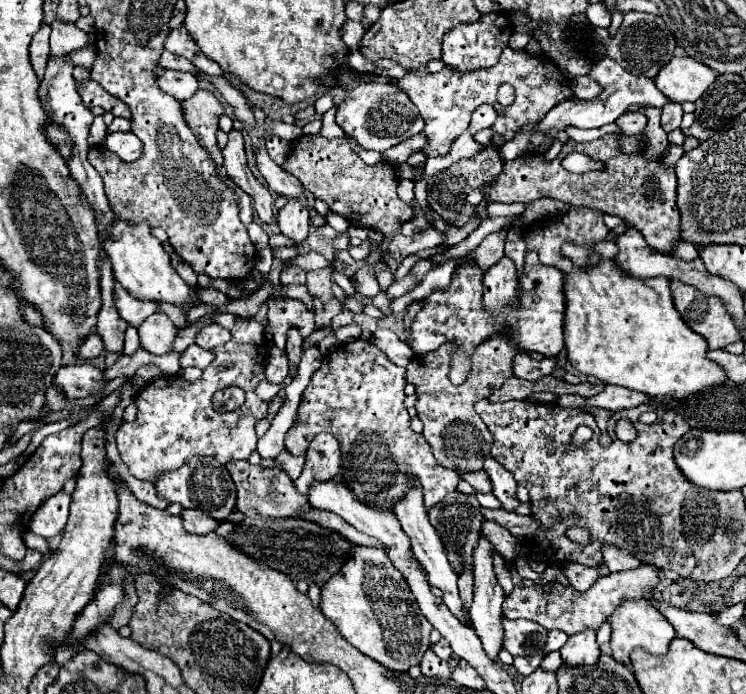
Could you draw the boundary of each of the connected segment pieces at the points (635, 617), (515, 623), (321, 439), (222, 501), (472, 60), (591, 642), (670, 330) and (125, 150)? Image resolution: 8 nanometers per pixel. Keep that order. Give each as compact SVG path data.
M624 600L622 606L618 606L616 612L608 618L608 622L612 624L612 638L610 638L612 658L620 660L626 666L630 666L632 650L642 648L650 654L664 654L668 652L670 642L676 636L672 624L652 604L648 604L648 600Z
M504 618L504 648L512 656L532 656L544 650L548 630L530 620Z
M318 434L312 440L306 454L310 454L310 460L306 460L302 474L294 480L296 492L304 496L308 496L310 486L314 482L324 482L338 474L338 466L340 466L338 440L332 434Z
M196 458L188 464L180 466L176 472L168 472L168 476L160 476L160 484L156 484L156 492L160 498L168 502L178 502L184 508L198 508L214 516L216 520L224 520L236 508L236 486L230 478L230 472L224 464L208 458Z
M488 12L482 14L480 20L468 22L468 24L458 24L452 28L442 42L442 60L446 66L456 66L460 72L466 70L476 70L476 68L490 68L496 66L500 60L502 50L508 46L508 40L512 36L514 28L510 18L504 12Z
M586 628L568 638L568 642L560 648L562 660L576 666L576 664L594 664L600 656L600 648L596 642L596 632Z
M602 240L596 246L600 254L600 262L596 268L582 272L584 264L588 262L586 248L580 246L564 246L562 254L574 262L572 274L566 276L566 320L564 320L564 334L566 334L566 350L568 362L580 372L588 376L596 376L606 384L624 386L628 390L636 390L648 394L650 398L656 396L670 396L670 398L688 398L698 392L706 392L718 384L726 382L726 372L718 362L708 360L708 344L704 336L698 336L678 314L672 302L672 294L668 288L668 278L632 278L620 268L616 268L616 244L612 240Z
M110 132L106 136L106 148L118 154L124 162L134 162L142 152L142 142L132 132Z

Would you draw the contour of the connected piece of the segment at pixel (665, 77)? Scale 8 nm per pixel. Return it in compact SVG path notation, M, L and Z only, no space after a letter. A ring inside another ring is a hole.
M690 56L672 58L654 78L658 90L672 102L696 102L716 80L716 72Z

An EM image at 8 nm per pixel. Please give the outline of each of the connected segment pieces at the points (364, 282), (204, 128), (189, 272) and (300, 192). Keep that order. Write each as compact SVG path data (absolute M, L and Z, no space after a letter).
M378 246L372 248L372 254L366 258L368 264L364 264L360 270L354 272L354 276L350 278L354 288L362 294L362 296L376 296L380 292L378 288L378 282L376 282L376 274L374 274L374 264L380 260L380 254L378 254Z
M200 90L190 100L184 100L182 108L184 108L184 120L196 134L200 146L206 148L206 152L214 160L216 168L222 168L224 156L222 156L222 150L218 148L218 140L216 140L218 118L224 112L220 100L212 92Z
M172 252L171 260L181 278L190 286L197 286L197 274L191 266L184 262L176 252Z
M260 146L260 150L256 152L256 164L258 164L260 174L268 182L270 190L274 190L276 194L286 196L286 198L304 196L304 186L300 184L300 180L296 176L284 172L274 160L270 160L266 146Z

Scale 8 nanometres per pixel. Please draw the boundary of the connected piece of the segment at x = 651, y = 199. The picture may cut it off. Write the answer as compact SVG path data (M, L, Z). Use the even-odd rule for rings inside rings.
M606 134L588 144L578 144L568 140L558 158L546 160L540 152L528 152L512 162L504 164L504 172L490 186L486 186L486 198L492 202L534 202L538 198L554 198L564 204L600 208L606 214L624 218L630 226L638 228L640 234L652 248L660 252L670 252L672 242L678 238L680 214L676 208L676 174L672 166L666 166L662 158L650 160L644 150L634 154L622 152L622 134ZM570 152L584 152L592 160L602 162L602 170L592 170L586 174L572 174L562 168L562 158Z

